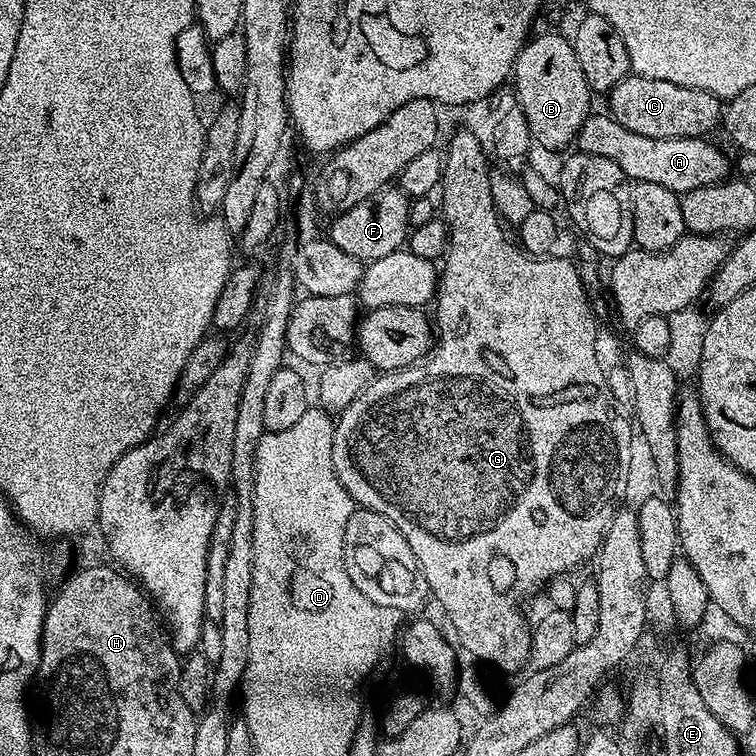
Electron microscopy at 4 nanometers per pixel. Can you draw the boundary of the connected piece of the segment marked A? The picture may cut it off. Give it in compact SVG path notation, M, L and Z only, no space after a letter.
M596 110L586 118L586 122L582 122L582 130L578 130L574 144L586 154L610 158L610 162L619 166L628 175L628 179L636 184L658 182L658 186L666 186L666 190L683 194L702 186L722 184L729 179L728 156L710 141L711 139L699 136L646 138L646 134L634 134L634 130L626 130L626 126L622 126L622 122L618 122L610 114L604 113L603 116Z

